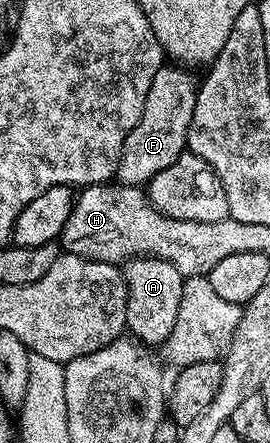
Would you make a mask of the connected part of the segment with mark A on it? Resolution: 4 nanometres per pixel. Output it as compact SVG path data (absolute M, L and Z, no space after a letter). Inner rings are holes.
M140 256L132 258L122 267L127 282L127 330L135 333L140 343L162 343L177 320L177 308L181 302L183 274L169 264L169 260Z

